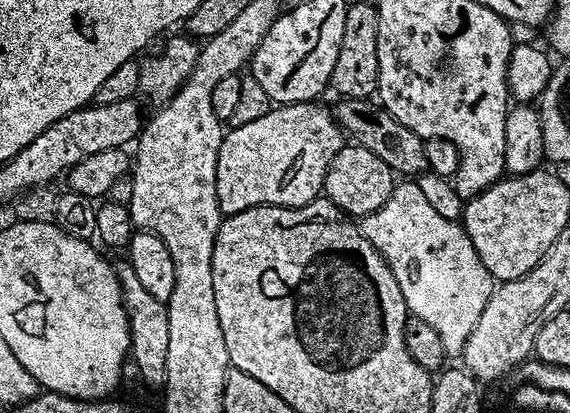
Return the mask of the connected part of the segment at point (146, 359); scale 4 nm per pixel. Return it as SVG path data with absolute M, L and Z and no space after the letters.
M126 260L117 263L115 270L128 312L128 325L131 328L131 361L135 362L143 384L156 392L161 391L168 381L166 360L169 358L170 322L167 303L147 293L142 282L135 276L134 268Z

